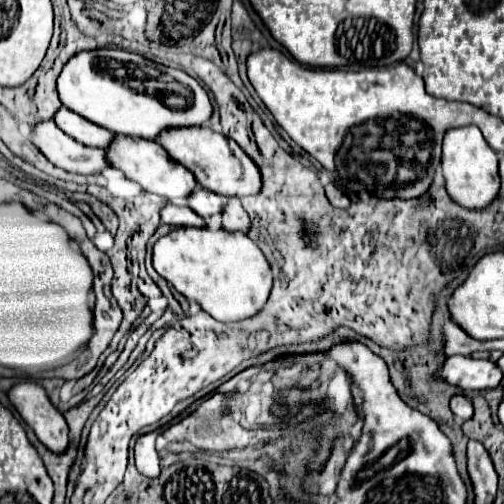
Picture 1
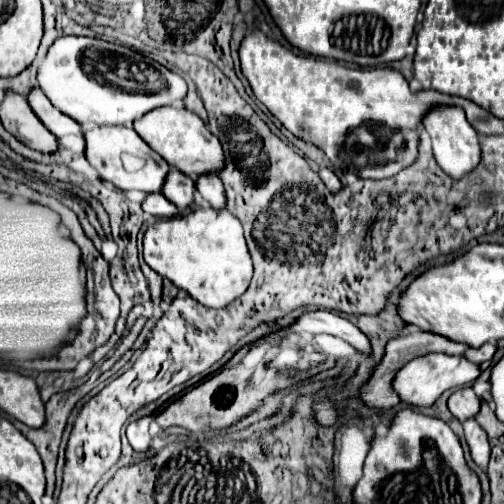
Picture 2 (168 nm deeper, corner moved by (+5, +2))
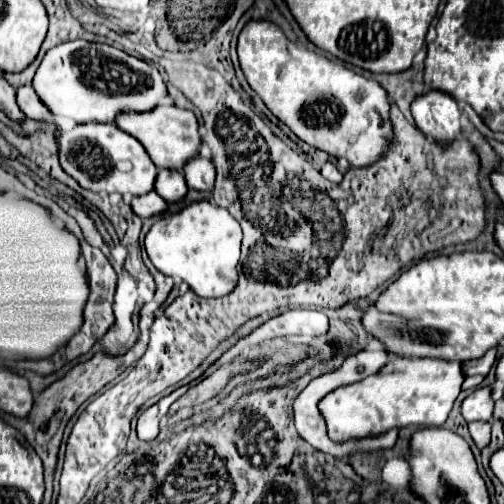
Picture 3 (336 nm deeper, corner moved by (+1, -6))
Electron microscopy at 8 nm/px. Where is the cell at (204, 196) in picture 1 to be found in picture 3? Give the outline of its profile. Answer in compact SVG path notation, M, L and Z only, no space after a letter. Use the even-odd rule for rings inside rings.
M158 170L156 178L156 188L154 188L168 204L176 204L188 194L188 186L184 180L182 172L172 172L172 170Z

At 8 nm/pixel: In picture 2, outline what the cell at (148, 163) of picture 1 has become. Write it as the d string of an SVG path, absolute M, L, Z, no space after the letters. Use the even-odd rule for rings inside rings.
M94 126L84 132L86 150L84 156L90 162L90 166L100 174L102 180L114 184L120 190L142 190L142 192L160 192L164 178L168 174L168 164L164 158L160 158L140 136L128 128L128 126ZM124 156L130 156L132 166L128 168L124 162Z

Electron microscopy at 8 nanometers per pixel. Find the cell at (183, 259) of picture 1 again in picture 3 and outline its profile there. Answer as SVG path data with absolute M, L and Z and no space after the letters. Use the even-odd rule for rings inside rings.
M196 202L178 214L162 216L146 234L146 252L158 272L180 278L200 298L222 298L238 286L242 228L238 220L220 206Z

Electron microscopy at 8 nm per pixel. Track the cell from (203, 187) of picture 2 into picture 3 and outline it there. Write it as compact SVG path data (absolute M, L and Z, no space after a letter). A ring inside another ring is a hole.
M198 154L196 158L192 158L184 166L184 178L186 178L186 184L190 188L194 188L198 192L212 192L214 190L214 182L216 182L214 164Z

